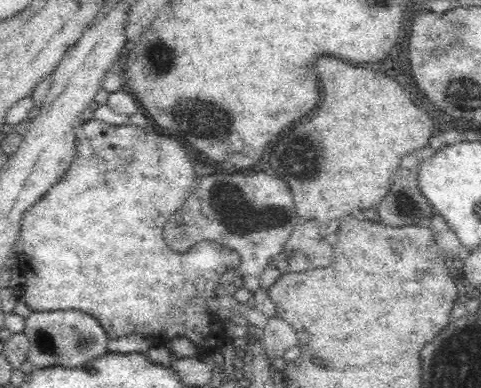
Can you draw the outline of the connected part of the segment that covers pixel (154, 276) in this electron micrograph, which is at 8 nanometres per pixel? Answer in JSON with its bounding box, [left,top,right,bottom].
[18,117,240,347]

